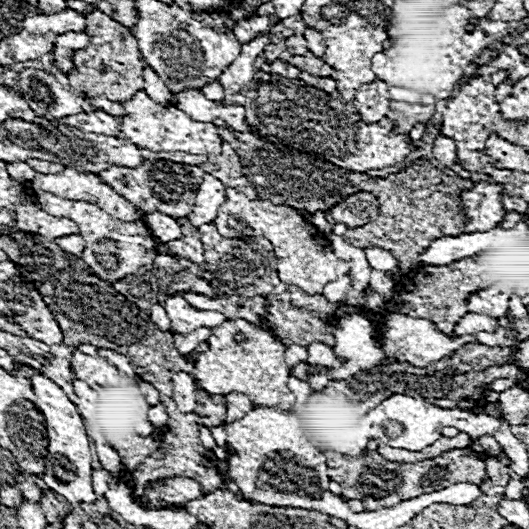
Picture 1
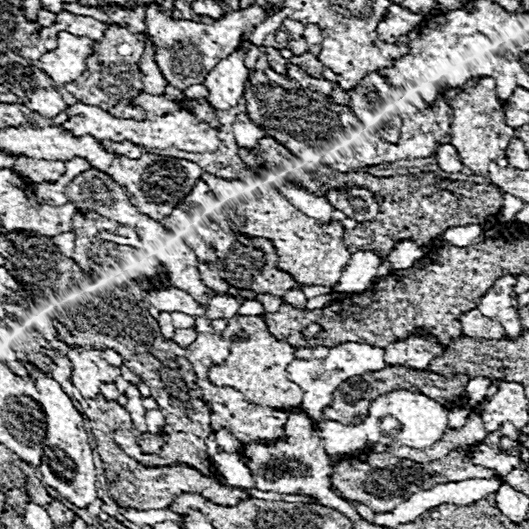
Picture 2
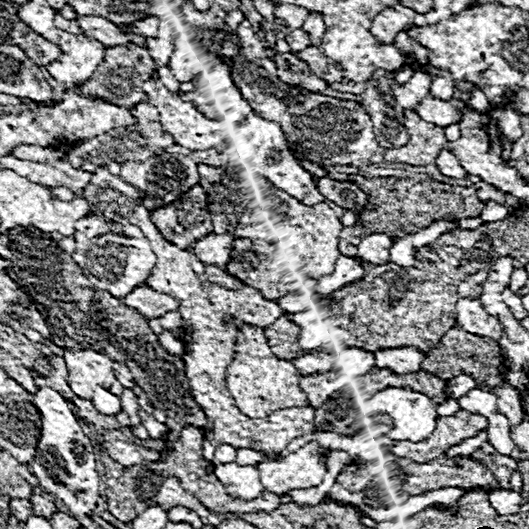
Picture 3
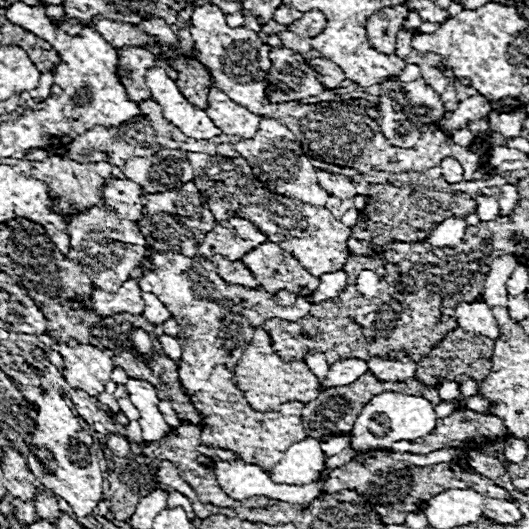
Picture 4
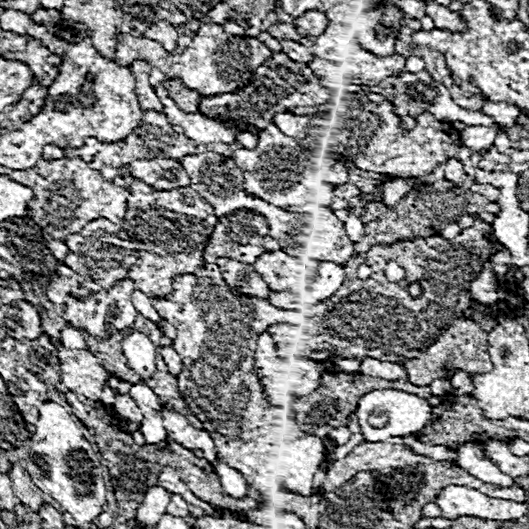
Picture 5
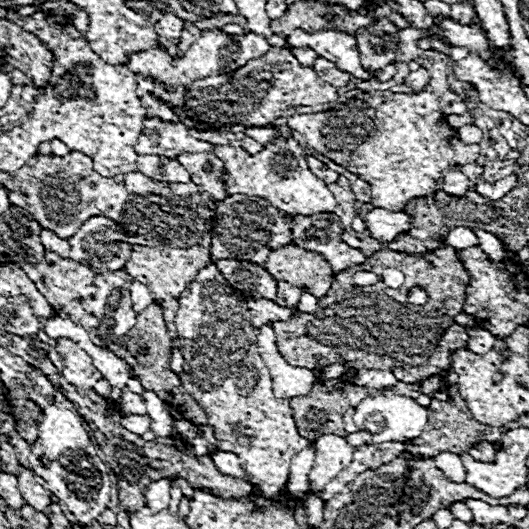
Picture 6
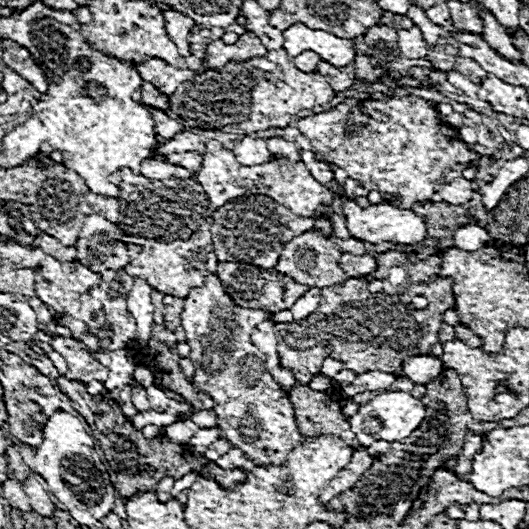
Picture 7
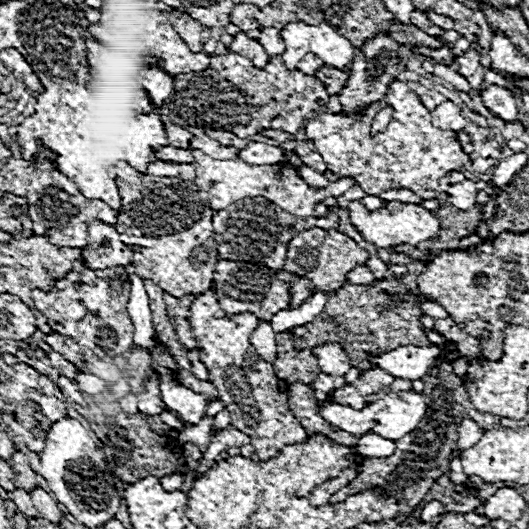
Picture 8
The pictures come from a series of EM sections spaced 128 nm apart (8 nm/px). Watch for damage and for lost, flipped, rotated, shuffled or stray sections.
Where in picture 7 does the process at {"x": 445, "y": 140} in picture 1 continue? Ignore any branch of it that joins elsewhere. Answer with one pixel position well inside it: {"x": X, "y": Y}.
{"x": 460, "y": 191}

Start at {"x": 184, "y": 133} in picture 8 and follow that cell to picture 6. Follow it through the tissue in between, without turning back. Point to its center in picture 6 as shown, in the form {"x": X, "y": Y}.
{"x": 155, "y": 107}

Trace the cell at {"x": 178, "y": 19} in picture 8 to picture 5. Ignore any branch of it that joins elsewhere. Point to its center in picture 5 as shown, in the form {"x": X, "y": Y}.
{"x": 164, "y": 32}

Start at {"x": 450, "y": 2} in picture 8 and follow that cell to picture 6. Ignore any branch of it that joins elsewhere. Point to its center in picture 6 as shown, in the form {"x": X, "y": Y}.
{"x": 462, "y": 12}

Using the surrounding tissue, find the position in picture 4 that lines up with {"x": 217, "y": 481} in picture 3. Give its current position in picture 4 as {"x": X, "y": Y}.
{"x": 215, "y": 478}

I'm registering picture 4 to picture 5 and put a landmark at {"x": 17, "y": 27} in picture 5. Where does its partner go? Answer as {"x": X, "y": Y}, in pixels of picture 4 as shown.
{"x": 18, "y": 22}

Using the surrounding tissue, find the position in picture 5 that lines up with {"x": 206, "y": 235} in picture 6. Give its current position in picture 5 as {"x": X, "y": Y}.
{"x": 205, "y": 240}

